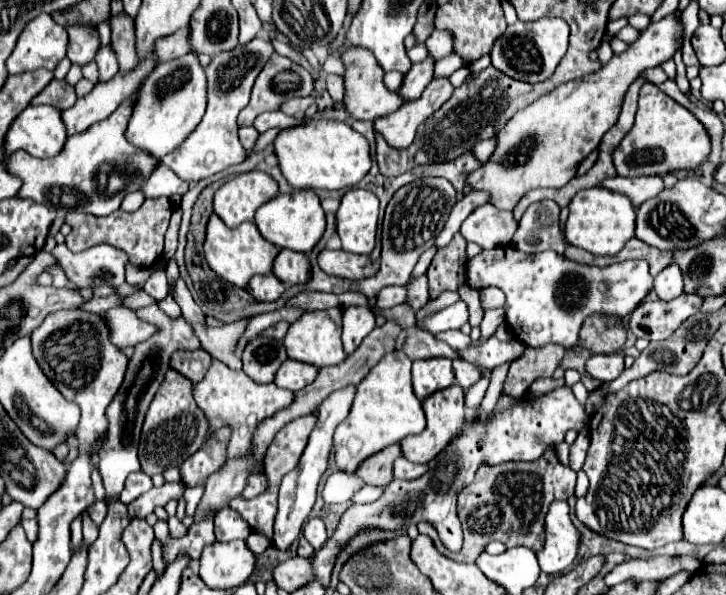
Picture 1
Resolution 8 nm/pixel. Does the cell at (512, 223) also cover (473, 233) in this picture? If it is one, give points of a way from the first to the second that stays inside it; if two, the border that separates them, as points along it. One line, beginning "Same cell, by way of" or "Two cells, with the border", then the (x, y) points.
Same cell, by way of (494, 232)

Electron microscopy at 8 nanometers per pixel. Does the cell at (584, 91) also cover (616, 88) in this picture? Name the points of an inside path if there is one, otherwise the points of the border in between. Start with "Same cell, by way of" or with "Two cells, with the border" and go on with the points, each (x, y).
Same cell, by way of (600, 89)

